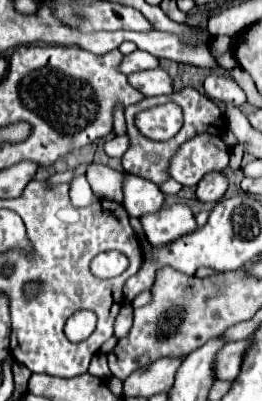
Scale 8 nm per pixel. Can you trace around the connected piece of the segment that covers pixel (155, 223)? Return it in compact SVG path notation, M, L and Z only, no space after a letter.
M175 203L169 207L165 205L163 209L159 209L155 213L143 215L139 221L143 225L147 239L153 245L167 245L167 243L179 239L181 235L195 231L195 227L197 227L191 209L183 203Z

